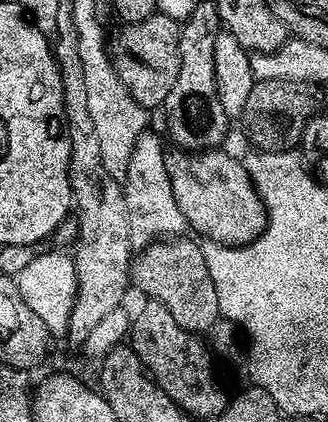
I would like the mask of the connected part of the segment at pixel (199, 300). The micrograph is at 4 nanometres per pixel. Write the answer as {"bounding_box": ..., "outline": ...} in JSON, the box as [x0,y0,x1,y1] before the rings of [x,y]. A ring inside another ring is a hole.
{"bounding_box":[129,239,220,335],"outline":[[[171,239],[166,243],[155,243],[142,250],[139,257],[130,262],[129,281],[144,294],[144,298],[159,301],[190,333],[203,335],[215,328],[220,320],[219,300],[215,285],[211,282],[201,249],[188,239]]]}

